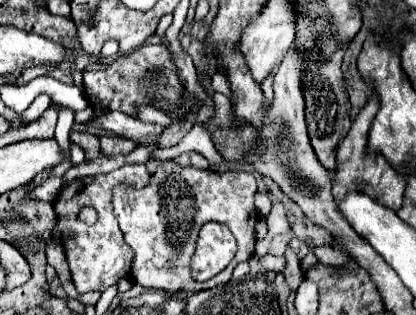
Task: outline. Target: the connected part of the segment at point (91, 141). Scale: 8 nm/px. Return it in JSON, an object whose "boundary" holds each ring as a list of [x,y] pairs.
{"boundary":[[[73,131],[70,133],[70,141],[79,143],[85,151],[85,158],[91,159],[96,158],[100,152],[99,137],[91,135],[87,132]]]}

